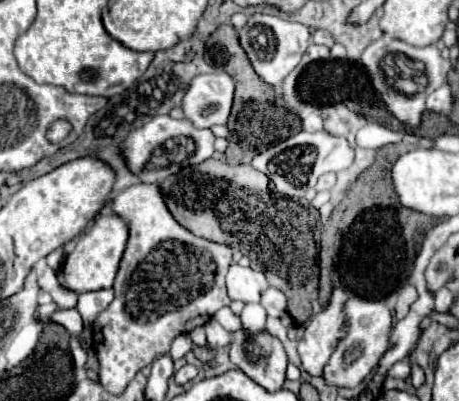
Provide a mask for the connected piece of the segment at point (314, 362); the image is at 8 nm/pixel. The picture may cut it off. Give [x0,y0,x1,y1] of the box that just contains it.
[298,288,348,376]

